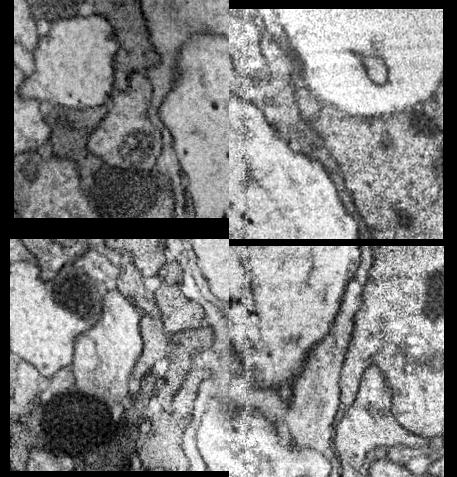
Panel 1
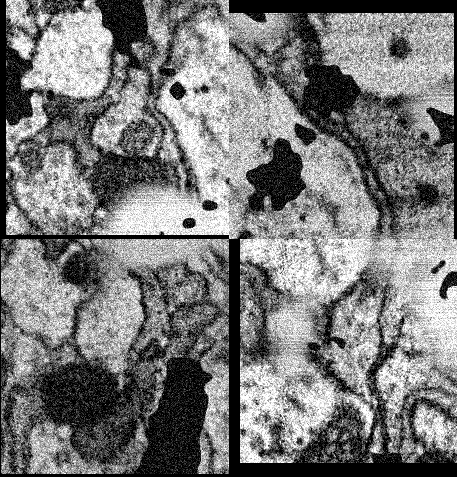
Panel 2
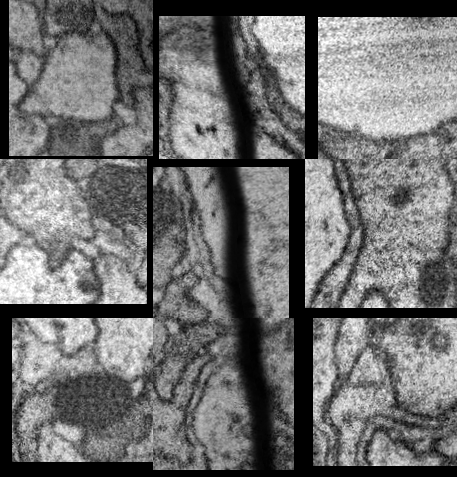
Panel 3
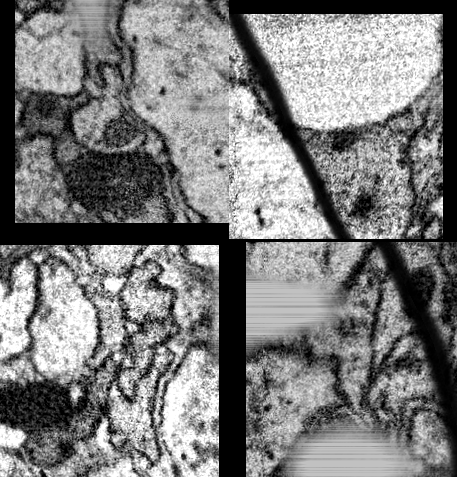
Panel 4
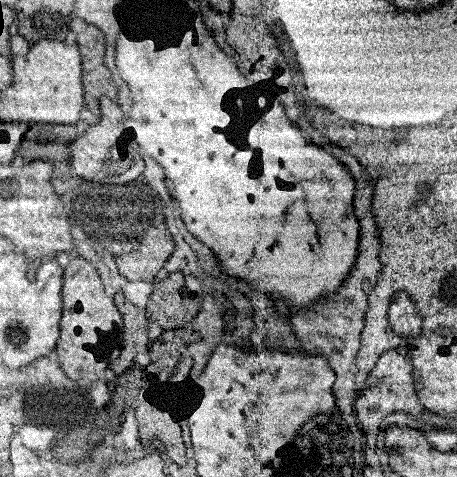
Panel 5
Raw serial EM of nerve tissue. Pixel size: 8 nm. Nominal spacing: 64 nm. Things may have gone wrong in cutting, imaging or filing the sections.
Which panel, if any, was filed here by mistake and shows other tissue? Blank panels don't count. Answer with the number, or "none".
none

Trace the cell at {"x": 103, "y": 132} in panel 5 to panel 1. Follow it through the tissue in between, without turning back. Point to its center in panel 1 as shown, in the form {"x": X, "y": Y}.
{"x": 127, "y": 139}

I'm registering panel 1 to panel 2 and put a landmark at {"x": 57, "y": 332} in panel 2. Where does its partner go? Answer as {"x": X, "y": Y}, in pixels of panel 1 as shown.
{"x": 53, "y": 355}

